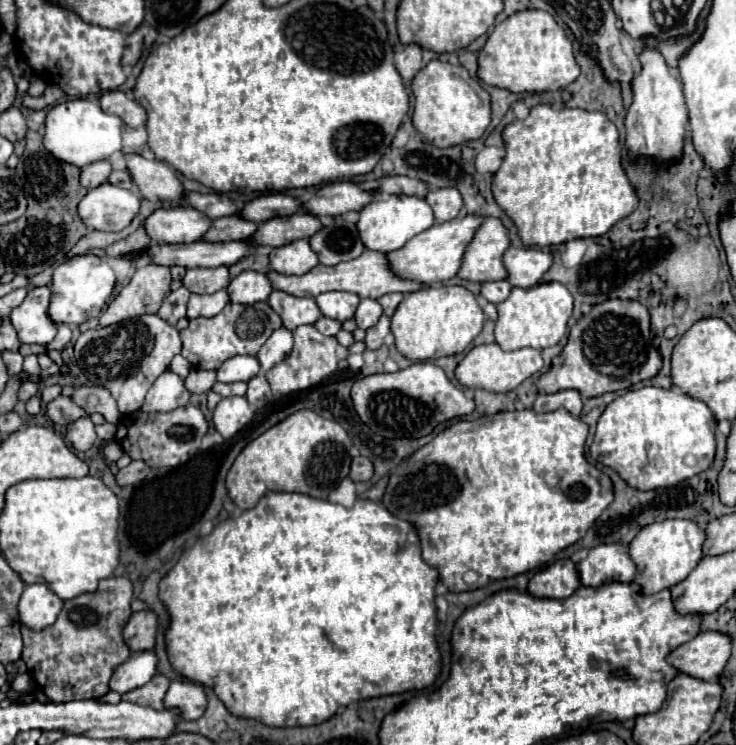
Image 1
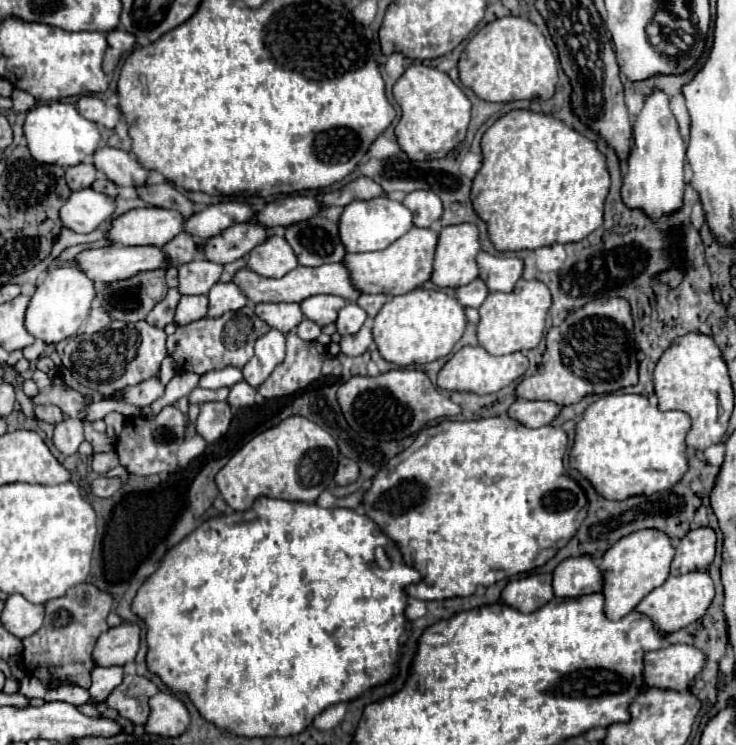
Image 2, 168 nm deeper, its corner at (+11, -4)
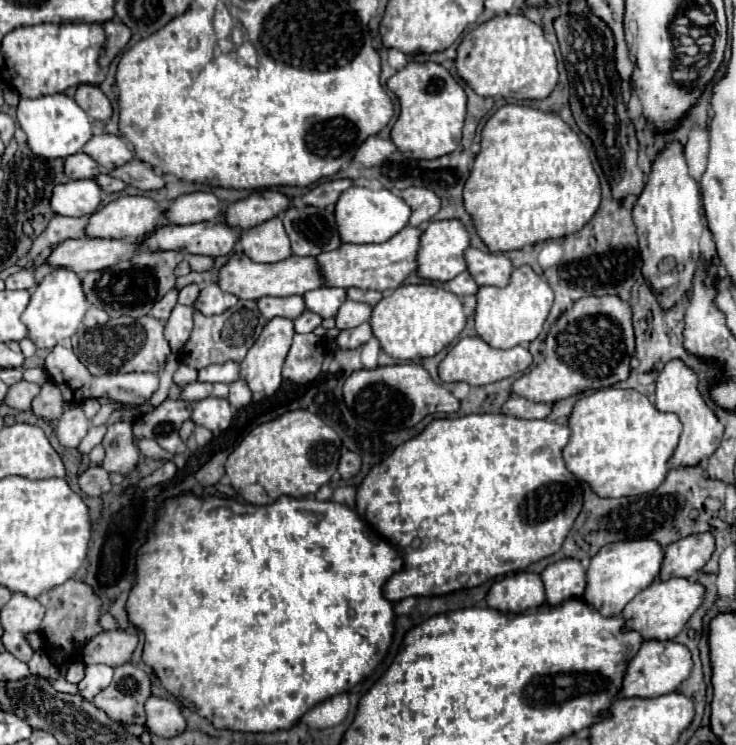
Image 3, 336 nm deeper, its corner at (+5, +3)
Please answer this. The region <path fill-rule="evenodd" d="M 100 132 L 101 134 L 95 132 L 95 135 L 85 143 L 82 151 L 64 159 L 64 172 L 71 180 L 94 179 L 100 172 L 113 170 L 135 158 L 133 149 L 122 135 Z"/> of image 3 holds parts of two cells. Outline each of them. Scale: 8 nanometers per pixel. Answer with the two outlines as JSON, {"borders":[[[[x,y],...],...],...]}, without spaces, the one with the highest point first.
{"borders":[[[[95,132],[85,143],[82,152],[91,156],[102,171],[113,170],[135,158],[133,149],[122,135],[100,132]]],[[[80,151],[64,159],[64,172],[71,180],[82,180],[94,179],[102,169],[91,156]]]]}

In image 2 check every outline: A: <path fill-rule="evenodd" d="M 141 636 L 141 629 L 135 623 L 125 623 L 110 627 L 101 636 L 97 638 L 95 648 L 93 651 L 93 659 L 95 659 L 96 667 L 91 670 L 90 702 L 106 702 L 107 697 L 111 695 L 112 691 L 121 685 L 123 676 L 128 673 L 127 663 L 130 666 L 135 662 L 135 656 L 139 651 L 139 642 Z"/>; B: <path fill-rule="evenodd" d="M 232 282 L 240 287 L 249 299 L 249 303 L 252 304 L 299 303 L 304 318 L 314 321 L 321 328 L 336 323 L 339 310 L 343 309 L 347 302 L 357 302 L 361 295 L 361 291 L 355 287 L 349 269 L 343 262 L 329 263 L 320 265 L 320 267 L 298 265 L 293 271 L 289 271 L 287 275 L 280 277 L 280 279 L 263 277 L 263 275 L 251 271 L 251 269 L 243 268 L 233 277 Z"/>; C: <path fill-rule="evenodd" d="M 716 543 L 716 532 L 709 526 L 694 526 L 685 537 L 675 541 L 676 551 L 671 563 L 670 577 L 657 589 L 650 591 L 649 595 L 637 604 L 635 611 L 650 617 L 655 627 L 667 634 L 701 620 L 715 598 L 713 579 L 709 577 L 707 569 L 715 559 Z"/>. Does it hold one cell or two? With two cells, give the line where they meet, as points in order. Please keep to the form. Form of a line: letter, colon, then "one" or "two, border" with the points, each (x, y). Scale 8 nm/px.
A: two, border (96, 666), (123, 665), (126, 667)
B: two, border (348, 301), (342, 296), (334, 294), (313, 294), (305, 298), (300, 304)
C: two, border (706, 570), (696, 569), (670, 575)

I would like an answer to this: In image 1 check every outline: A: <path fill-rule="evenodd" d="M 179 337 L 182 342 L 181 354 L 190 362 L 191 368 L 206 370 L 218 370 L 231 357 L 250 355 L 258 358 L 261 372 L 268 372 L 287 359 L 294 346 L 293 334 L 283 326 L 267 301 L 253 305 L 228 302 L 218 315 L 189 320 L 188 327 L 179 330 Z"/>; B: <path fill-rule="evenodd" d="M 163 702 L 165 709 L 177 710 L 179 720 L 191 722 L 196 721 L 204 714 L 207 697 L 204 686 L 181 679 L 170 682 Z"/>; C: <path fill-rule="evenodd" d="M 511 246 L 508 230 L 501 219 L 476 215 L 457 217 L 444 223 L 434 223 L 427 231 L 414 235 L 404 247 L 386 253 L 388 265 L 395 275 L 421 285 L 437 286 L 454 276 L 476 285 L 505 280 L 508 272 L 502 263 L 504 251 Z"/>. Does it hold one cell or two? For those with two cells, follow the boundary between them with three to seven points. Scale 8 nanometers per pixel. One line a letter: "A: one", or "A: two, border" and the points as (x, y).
A: two, border (282, 326), (280, 325), (267, 338), (255, 356)
B: one
C: two, border (484, 218), (463, 249), (457, 274)

